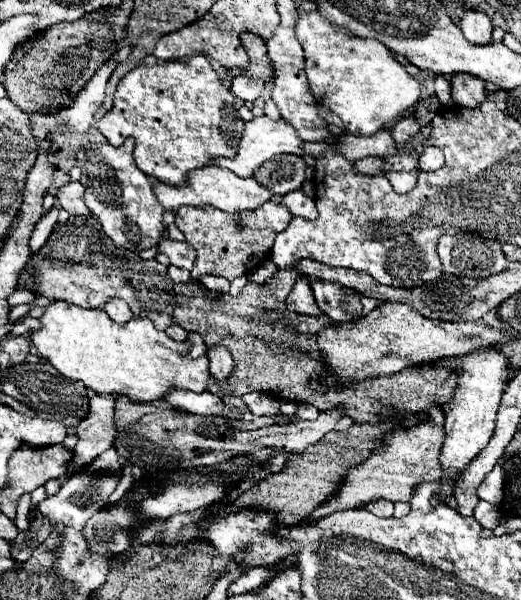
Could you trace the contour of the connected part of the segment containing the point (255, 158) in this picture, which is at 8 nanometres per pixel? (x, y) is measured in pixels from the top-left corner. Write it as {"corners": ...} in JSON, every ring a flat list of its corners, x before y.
{"corners":[[254,117,252,121,246,121,244,123,244,135,240,137,240,143,238,143,238,149,236,149,236,155,234,157,216,157,212,159,212,165,216,167,224,167,224,169,230,169,232,173,236,173,238,177,252,177,254,171,268,159,274,159,276,155,282,155,282,153,294,153,294,155,300,155,300,139,296,137,294,129,284,121,272,121,268,117]]}

